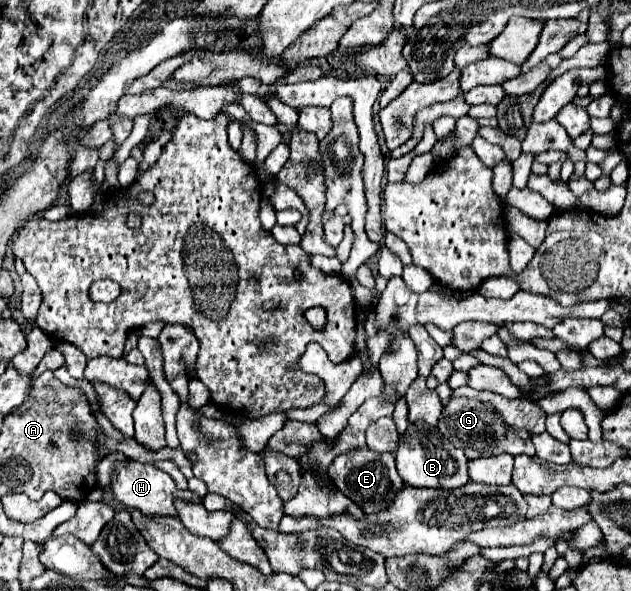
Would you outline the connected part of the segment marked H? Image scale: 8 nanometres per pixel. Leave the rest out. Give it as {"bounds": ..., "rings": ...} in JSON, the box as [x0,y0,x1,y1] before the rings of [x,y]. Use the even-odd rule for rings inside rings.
{"bounds":[111,460,201,516],"rings":[[[129,460],[125,466],[121,466],[119,462],[113,466],[113,480],[111,480],[111,492],[113,496],[129,506],[129,508],[137,508],[141,510],[145,516],[177,516],[175,512],[175,506],[173,506],[173,500],[175,498],[183,498],[183,500],[195,500],[195,502],[201,502],[201,498],[197,494],[193,494],[191,490],[179,490],[175,488],[175,482],[169,474],[165,474],[163,470],[155,468],[153,464],[141,464],[141,462],[135,462],[135,460]]]}

